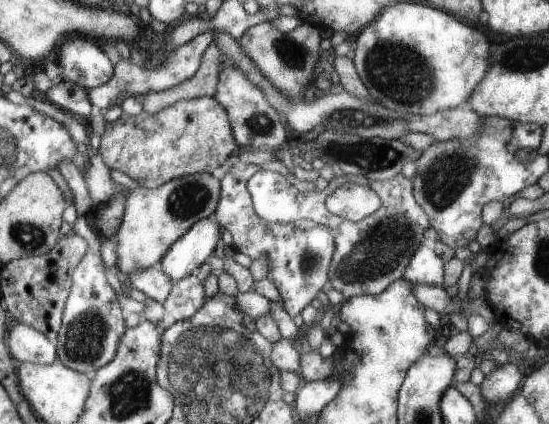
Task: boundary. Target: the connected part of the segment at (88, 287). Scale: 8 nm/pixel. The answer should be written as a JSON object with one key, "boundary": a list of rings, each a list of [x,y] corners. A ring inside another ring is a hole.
{"boundary":[[[79,216],[74,222],[73,234],[80,235],[86,240],[88,250],[74,271],[73,283],[56,341],[58,361],[72,370],[92,375],[116,356],[118,345],[125,336],[126,326],[122,308],[118,306],[118,296],[110,288],[104,276],[104,264],[100,260],[99,236],[87,222],[85,216]]]}

